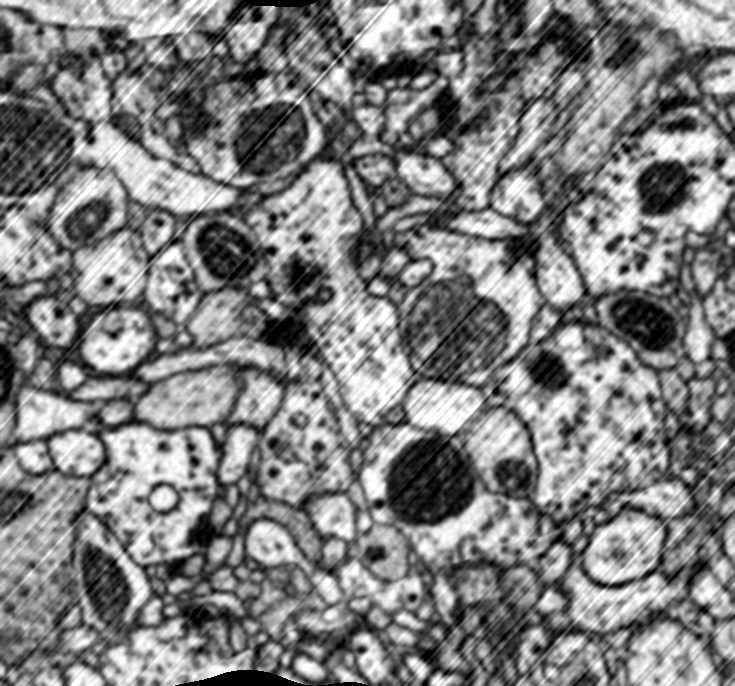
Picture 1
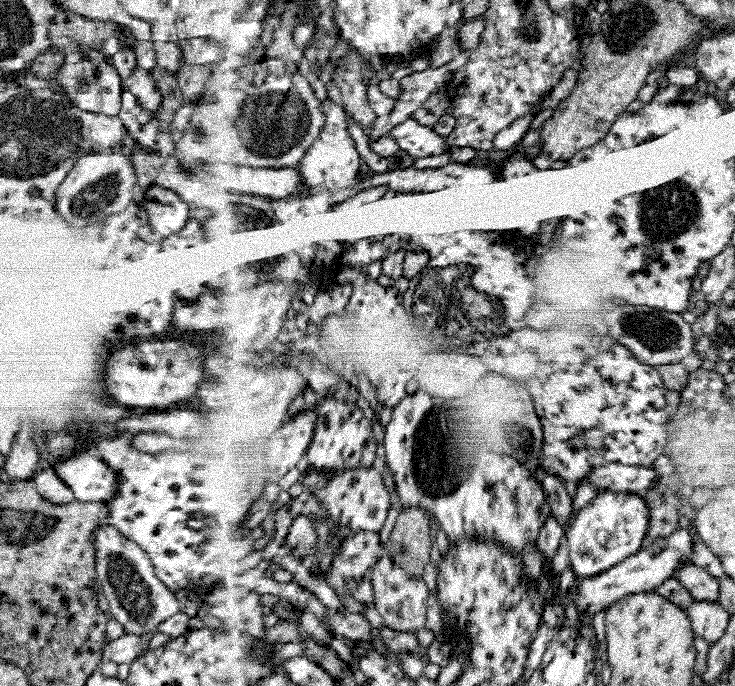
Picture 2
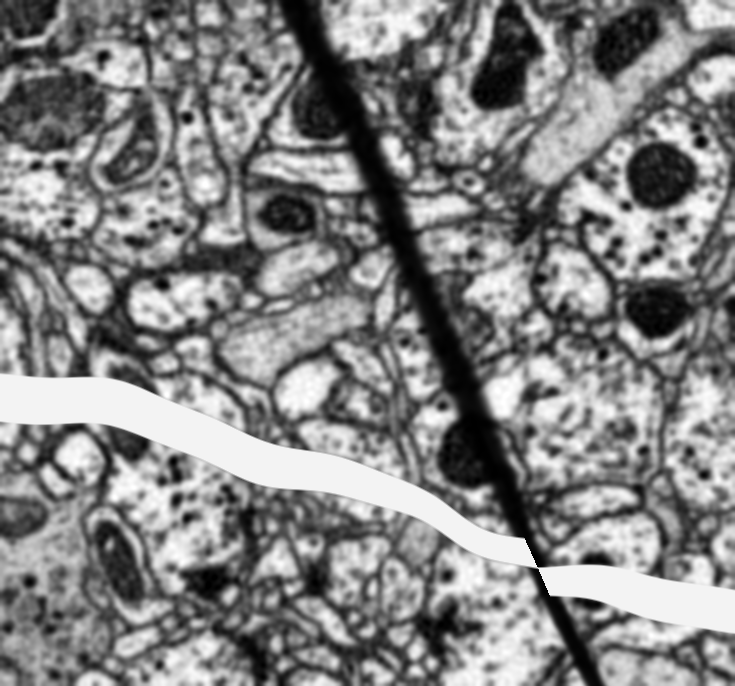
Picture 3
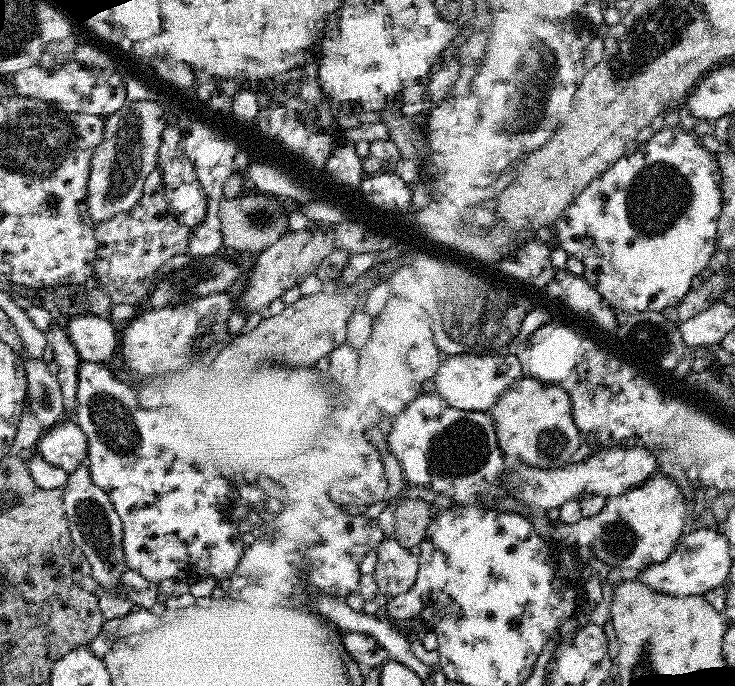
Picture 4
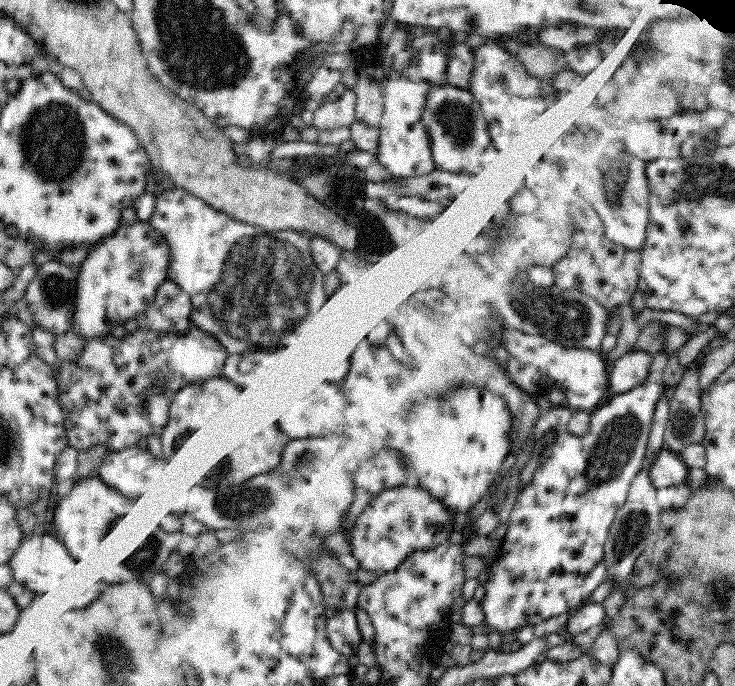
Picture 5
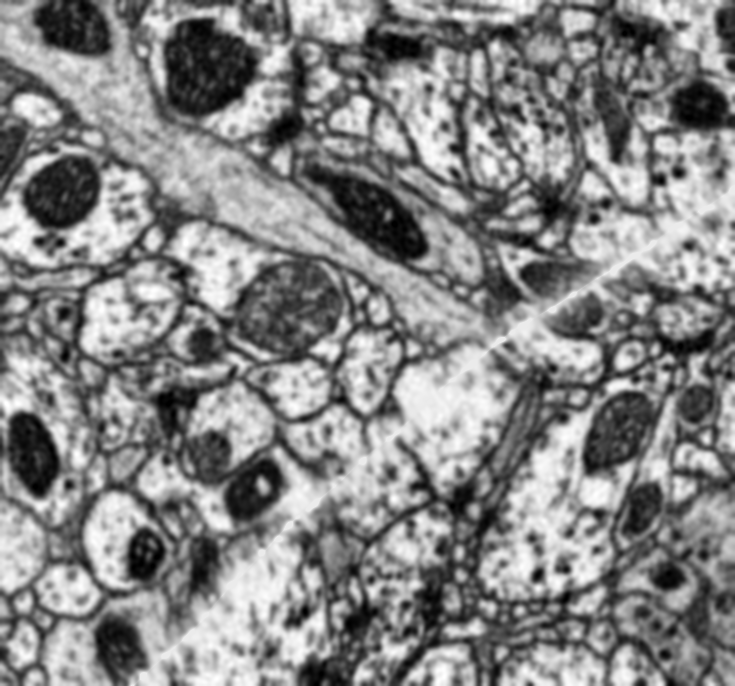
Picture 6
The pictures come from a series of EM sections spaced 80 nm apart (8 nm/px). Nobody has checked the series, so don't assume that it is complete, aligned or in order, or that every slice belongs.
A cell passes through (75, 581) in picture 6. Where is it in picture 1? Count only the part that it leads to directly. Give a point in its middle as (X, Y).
(599, 609)

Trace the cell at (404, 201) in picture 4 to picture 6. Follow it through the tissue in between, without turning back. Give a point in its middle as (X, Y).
(354, 119)

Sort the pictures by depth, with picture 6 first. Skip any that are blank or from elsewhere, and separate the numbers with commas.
6, 5, 4, 3, 2, 1

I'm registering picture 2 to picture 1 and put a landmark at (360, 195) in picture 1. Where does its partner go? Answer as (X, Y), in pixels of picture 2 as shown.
(366, 168)

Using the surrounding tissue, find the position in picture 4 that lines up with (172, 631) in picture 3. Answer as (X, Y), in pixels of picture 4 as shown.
(153, 616)

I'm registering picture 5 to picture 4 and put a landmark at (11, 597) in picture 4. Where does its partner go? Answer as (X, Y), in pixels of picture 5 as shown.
(701, 605)

